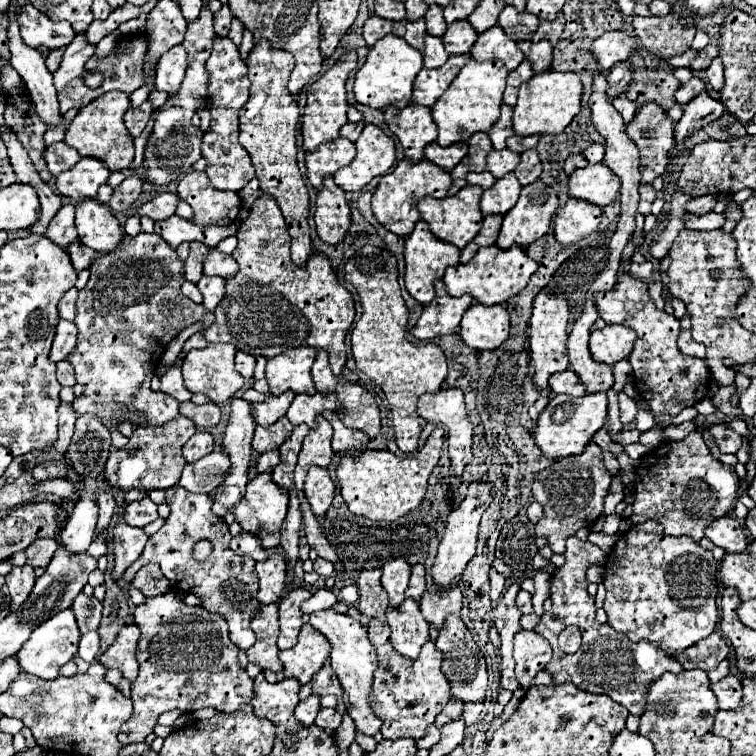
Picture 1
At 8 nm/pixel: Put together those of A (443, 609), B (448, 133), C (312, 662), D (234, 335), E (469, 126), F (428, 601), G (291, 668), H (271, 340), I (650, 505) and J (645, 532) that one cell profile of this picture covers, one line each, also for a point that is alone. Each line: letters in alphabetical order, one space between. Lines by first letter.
A F
B E
C G
D H
I
J

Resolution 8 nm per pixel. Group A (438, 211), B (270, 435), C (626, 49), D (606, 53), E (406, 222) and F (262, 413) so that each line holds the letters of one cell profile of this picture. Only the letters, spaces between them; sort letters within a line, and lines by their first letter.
A
B
C D
E
F

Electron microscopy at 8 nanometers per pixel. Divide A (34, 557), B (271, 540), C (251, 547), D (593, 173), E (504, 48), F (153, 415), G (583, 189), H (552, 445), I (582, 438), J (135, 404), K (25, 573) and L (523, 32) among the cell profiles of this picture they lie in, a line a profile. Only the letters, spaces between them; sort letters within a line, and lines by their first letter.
A
B
C
D G
E
F J
H I
K
L

